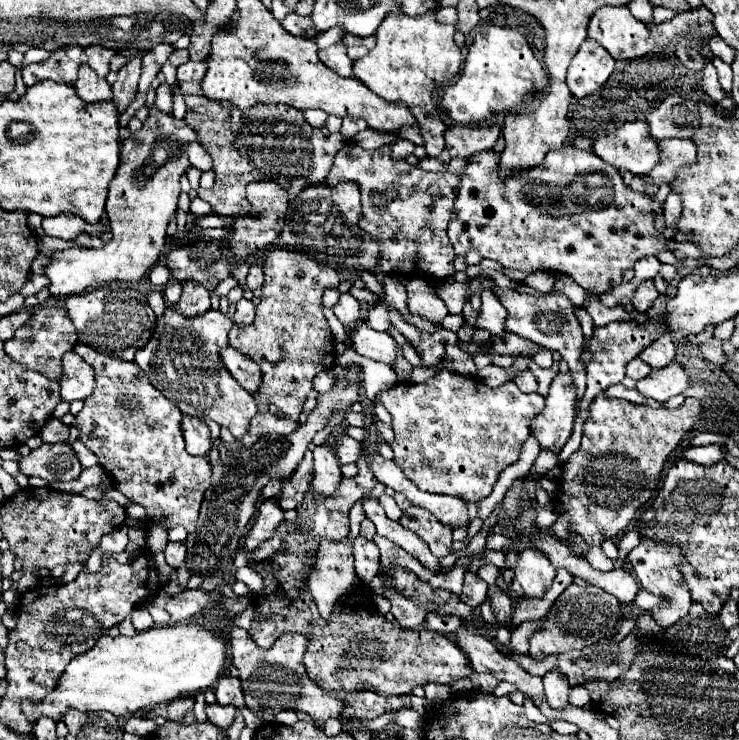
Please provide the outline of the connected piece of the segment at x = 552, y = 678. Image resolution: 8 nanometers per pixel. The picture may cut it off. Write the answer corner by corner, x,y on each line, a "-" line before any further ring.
554,668
542,678
542,682
544,682
544,692
548,698
548,704
554,710
562,710
568,704
568,692
570,692
570,684
568,684
566,676
558,668

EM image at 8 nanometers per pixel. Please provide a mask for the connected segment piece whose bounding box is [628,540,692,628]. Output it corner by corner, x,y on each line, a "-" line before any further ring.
642,540
640,546
636,546
632,552
630,552
630,564
632,564
632,570
634,570
634,576
638,578
640,586
644,590
648,590
650,594
656,594
656,596
664,596
668,598
668,606
658,606
658,608
652,608
652,618
662,626
662,628
670,628
674,626
678,620
682,620
688,610
690,610
690,604
692,604
692,598
690,598
690,592
688,592
688,586
684,582
684,576
680,574
680,570
676,568
676,562
682,560
682,552
678,548
672,548
668,544
652,544
650,540

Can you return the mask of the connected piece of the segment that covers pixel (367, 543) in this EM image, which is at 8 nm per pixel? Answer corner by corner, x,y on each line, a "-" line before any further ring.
358,536
354,540
354,564
356,564
356,574
360,580
370,580
372,576
378,574
380,570
380,554
378,554
378,546
372,540
366,540
362,536

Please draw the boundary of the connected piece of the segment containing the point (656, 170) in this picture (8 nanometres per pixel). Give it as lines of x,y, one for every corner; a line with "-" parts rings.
666,138
658,142
658,150
660,150
658,164
648,174
644,174
654,184
662,182
670,184
676,168
682,168
684,164
692,164
692,160
696,160
696,148
692,140

